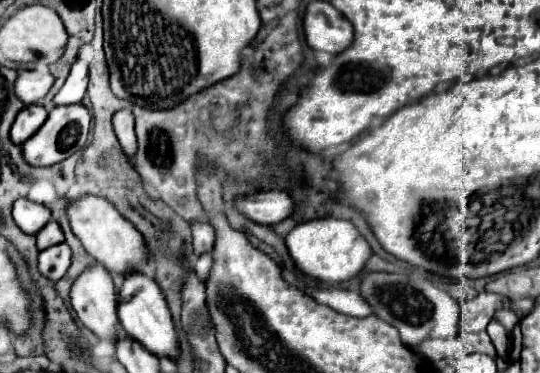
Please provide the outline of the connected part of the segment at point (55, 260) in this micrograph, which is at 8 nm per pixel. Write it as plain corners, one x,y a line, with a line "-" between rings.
66,242
56,244
40,252
38,256
38,270
44,278
58,282
70,266
70,246

